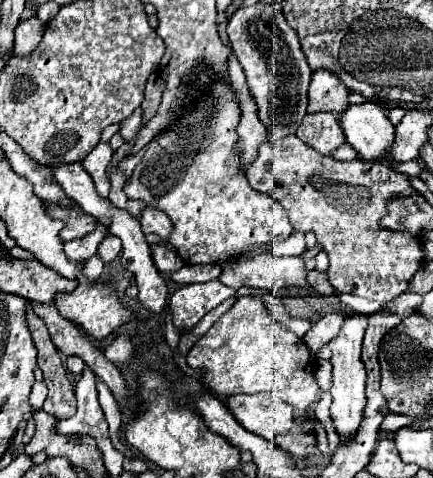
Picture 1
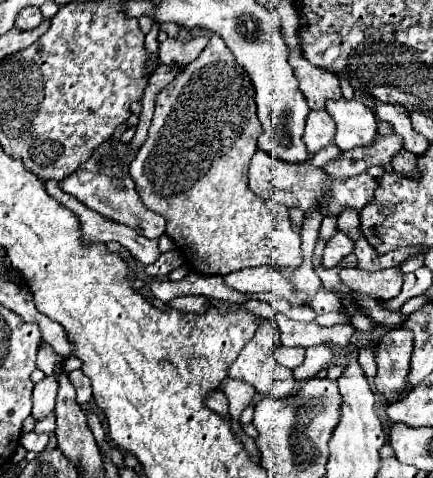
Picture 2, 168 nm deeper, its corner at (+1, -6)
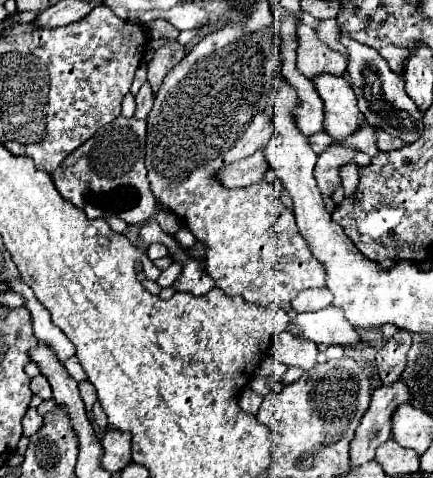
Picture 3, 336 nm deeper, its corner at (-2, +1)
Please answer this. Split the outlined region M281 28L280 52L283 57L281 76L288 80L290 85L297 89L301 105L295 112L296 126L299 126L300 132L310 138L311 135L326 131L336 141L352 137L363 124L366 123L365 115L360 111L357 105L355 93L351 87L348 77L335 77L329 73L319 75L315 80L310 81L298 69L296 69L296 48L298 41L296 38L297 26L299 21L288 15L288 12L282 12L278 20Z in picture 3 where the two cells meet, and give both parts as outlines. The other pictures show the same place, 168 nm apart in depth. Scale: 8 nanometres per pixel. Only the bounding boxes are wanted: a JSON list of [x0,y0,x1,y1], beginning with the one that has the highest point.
[[278,12,324,138],[313,73,366,141]]

